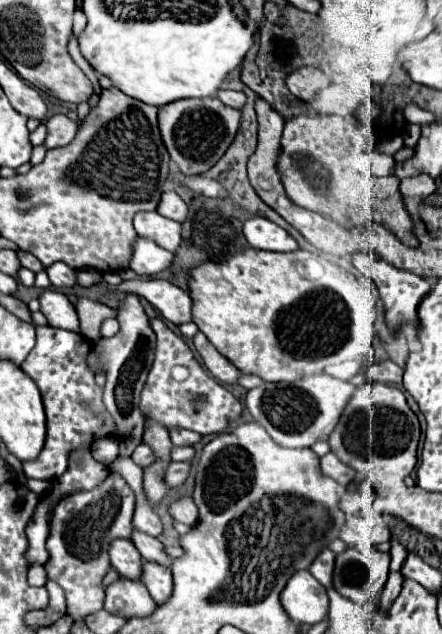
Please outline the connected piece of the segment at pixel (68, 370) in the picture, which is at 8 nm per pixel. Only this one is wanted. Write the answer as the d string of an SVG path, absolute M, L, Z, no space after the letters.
M36 327L36 347L30 351L20 369L36 383L46 409L46 445L36 461L24 463L24 473L32 479L52 481L68 469L70 453L92 447L98 439L118 439L118 427L102 403L104 389L96 385L94 371L88 365L92 343L74 331Z

